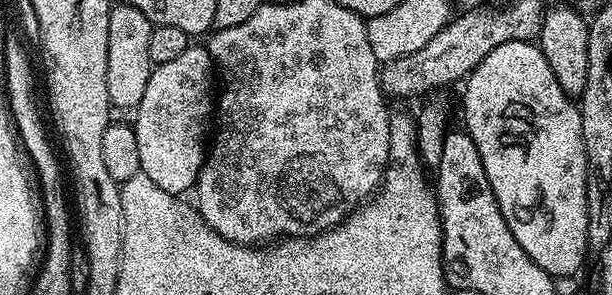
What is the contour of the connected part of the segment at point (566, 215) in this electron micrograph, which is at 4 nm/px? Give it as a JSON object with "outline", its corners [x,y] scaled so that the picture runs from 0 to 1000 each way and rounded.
{"outline":[[[874,139],[868,142],[828,142],[814,149],[781,231],[766,251],[757,281],[758,302],[758,417],[757,437],[775,475],[781,502],[781,529],[788,529],[788,569],[794,569],[794,610],[801,610],[801,637],[814,678],[814,705],[820,705],[820,732],[827,732],[827,759],[833,759],[833,786],[840,786],[840,814],[853,827],[859,868],[879,895],[892,925],[902,932],[904,946],[915,939],[931,939],[946,932],[946,915],[954,902],[954,871],[964,858],[961,831],[961,790],[958,786],[958,597],[961,593],[961,559],[958,556],[958,488],[951,488],[951,393],[948,363],[912,285],[912,258],[892,217],[892,190],[882,173],[881,153]]]}

